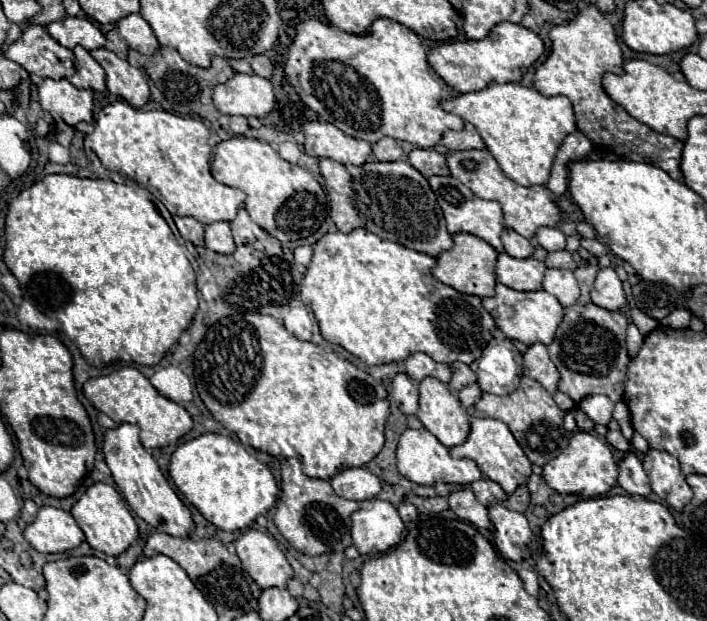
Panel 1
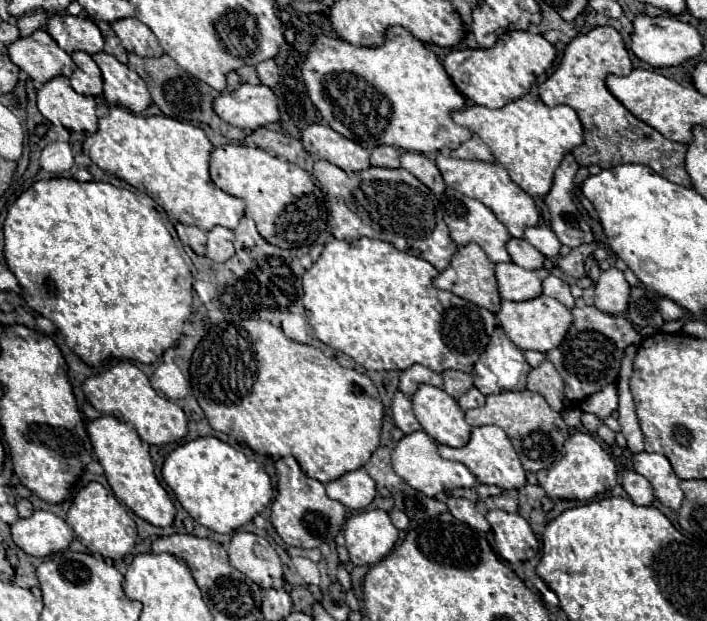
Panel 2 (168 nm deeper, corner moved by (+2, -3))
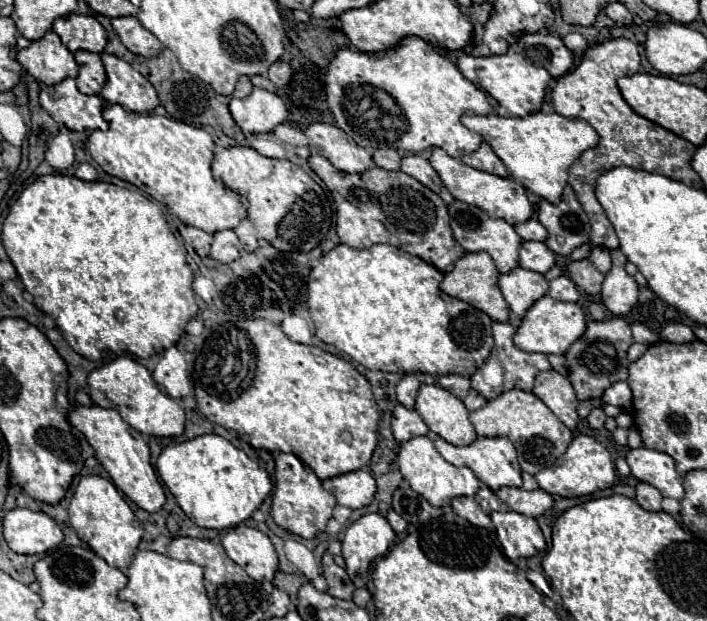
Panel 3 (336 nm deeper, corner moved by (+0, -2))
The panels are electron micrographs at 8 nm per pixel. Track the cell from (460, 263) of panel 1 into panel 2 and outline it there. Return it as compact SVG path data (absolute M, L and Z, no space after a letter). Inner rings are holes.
M467 244L463 248L459 248L457 254L453 256L449 268L443 270L435 278L435 286L439 290L453 292L455 296L459 296L459 298L463 298L463 300L467 300L471 304L487 308L493 314L497 314L499 308L501 308L501 296L499 296L497 280L495 280L495 264L485 256L481 246L477 246L477 244Z

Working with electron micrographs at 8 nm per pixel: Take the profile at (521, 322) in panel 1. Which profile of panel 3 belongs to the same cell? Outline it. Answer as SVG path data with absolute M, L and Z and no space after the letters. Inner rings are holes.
M545 295L527 309L527 313L521 319L521 325L517 327L517 331L513 335L513 343L517 349L529 351L529 353L563 355L569 349L569 345L575 343L583 335L585 325L587 325L585 319L587 319L587 315L577 303L563 303L563 301L557 301L549 295Z

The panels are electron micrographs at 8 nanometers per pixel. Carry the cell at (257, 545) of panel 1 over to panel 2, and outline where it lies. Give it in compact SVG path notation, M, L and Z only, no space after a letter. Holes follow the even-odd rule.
M235 532L229 542L229 562L261 588L273 588L275 580L283 580L281 560L275 548L253 532Z

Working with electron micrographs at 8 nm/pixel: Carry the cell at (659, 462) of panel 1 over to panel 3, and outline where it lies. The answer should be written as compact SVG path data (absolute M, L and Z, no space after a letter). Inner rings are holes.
M639 447L627 453L627 463L635 479L653 485L655 489L659 489L663 497L673 497L677 501L683 499L685 491L681 485L681 477L675 471L675 463L669 455L647 447Z

